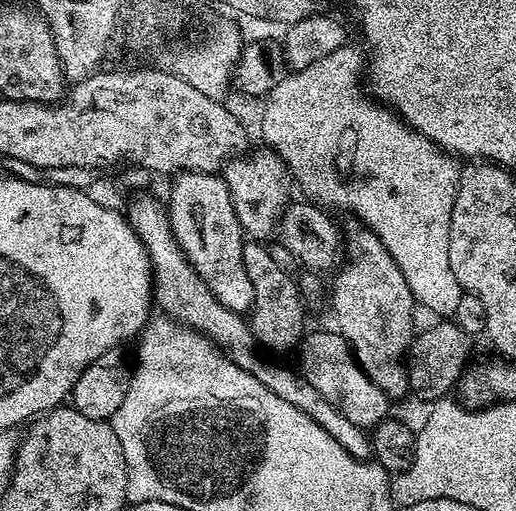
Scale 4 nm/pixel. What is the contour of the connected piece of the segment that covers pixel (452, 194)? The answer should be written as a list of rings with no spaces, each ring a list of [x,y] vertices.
[[[346,42],[330,54],[325,54],[310,66],[304,66],[298,71],[291,71],[282,77],[276,87],[273,88],[264,98],[266,104],[262,108],[262,136],[265,147],[275,152],[288,166],[294,183],[300,189],[302,187],[303,197],[309,198],[319,206],[327,209],[343,208],[346,212],[355,212],[357,219],[370,228],[379,238],[380,242],[392,254],[396,266],[400,266],[400,274],[404,274],[404,282],[412,290],[415,301],[426,308],[431,308],[438,318],[453,317],[456,306],[459,305],[463,294],[460,282],[456,282],[456,274],[452,274],[452,266],[448,262],[448,230],[452,222],[452,206],[456,202],[456,190],[458,189],[458,174],[460,164],[451,153],[444,152],[438,144],[434,144],[424,134],[415,132],[410,125],[402,121],[402,117],[391,112],[389,108],[375,102],[364,91],[364,52],[361,47],[353,48],[352,43]]]

